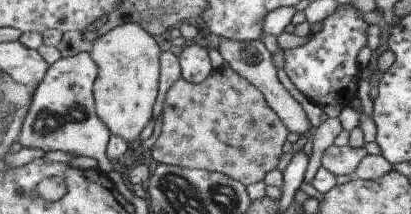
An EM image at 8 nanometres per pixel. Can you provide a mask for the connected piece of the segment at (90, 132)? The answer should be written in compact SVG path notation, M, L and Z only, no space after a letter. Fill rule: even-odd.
M87 48L77 56L62 58L52 65L47 77L40 82L32 100L32 109L24 120L24 129L20 134L21 147L89 157L98 161L99 169L109 171L111 166L107 160L107 150L112 132L97 114L95 84L99 76L99 63Z

